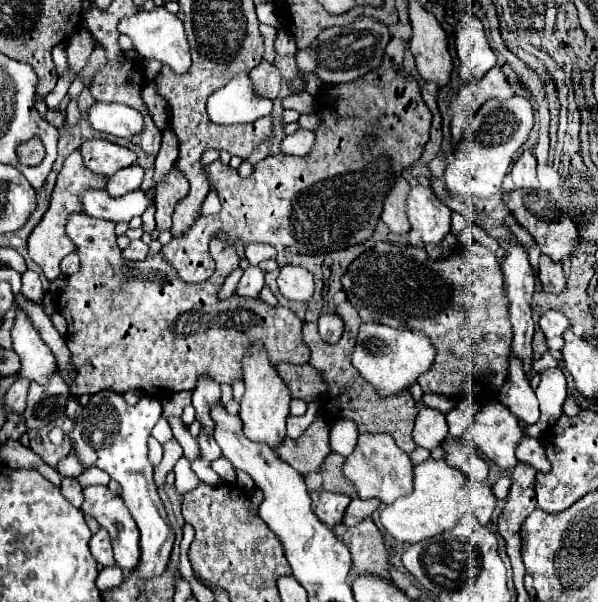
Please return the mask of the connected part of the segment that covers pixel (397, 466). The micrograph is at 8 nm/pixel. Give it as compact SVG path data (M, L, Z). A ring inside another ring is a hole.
M360 434L354 452L346 456L342 464L342 476L352 484L358 498L378 498L384 504L392 504L396 498L410 494L414 488L414 464L388 434Z

